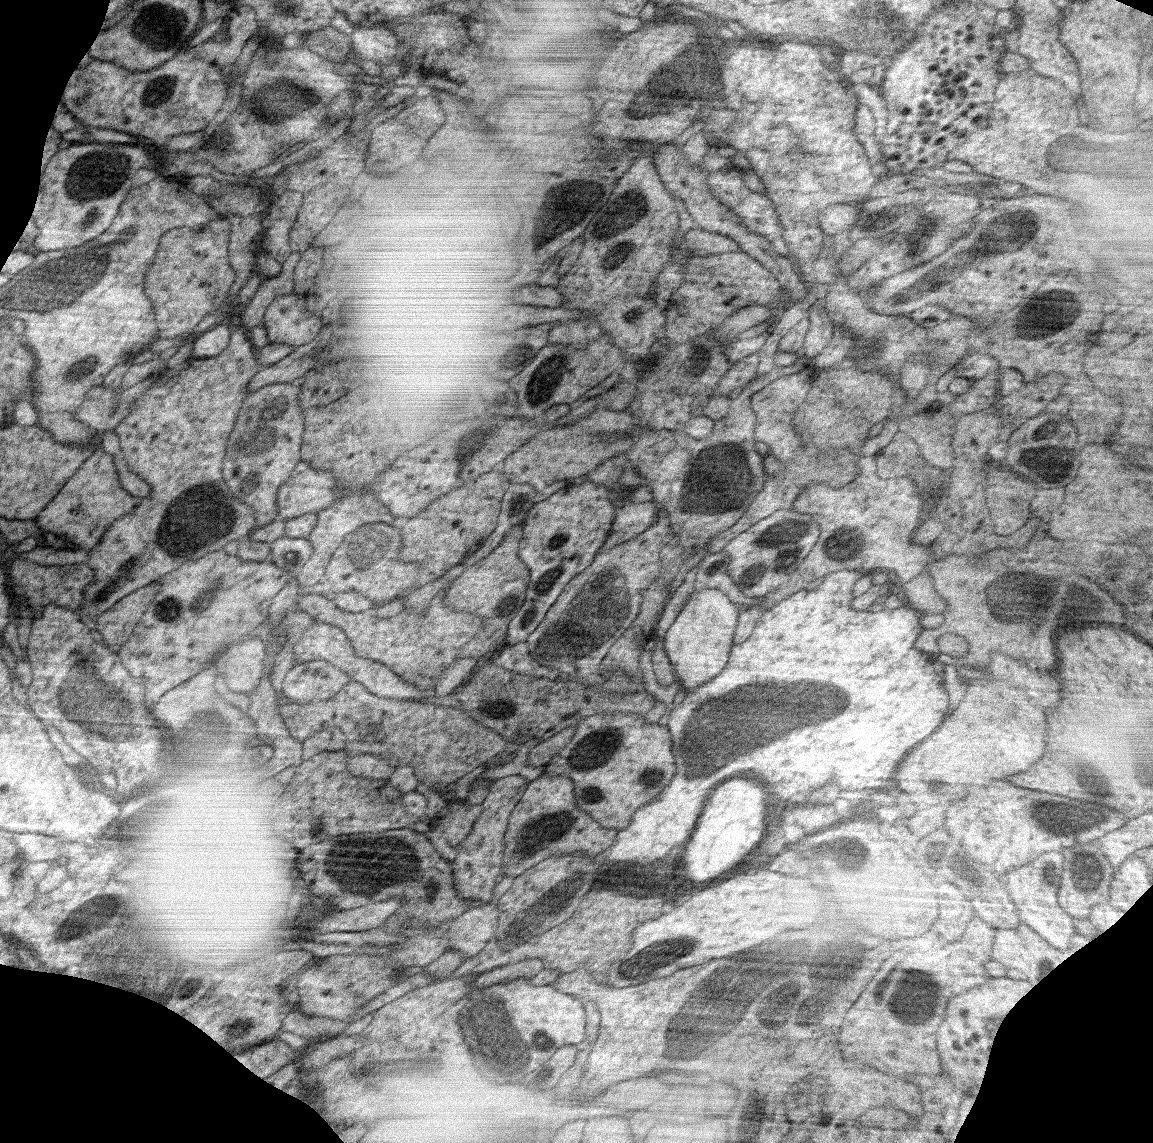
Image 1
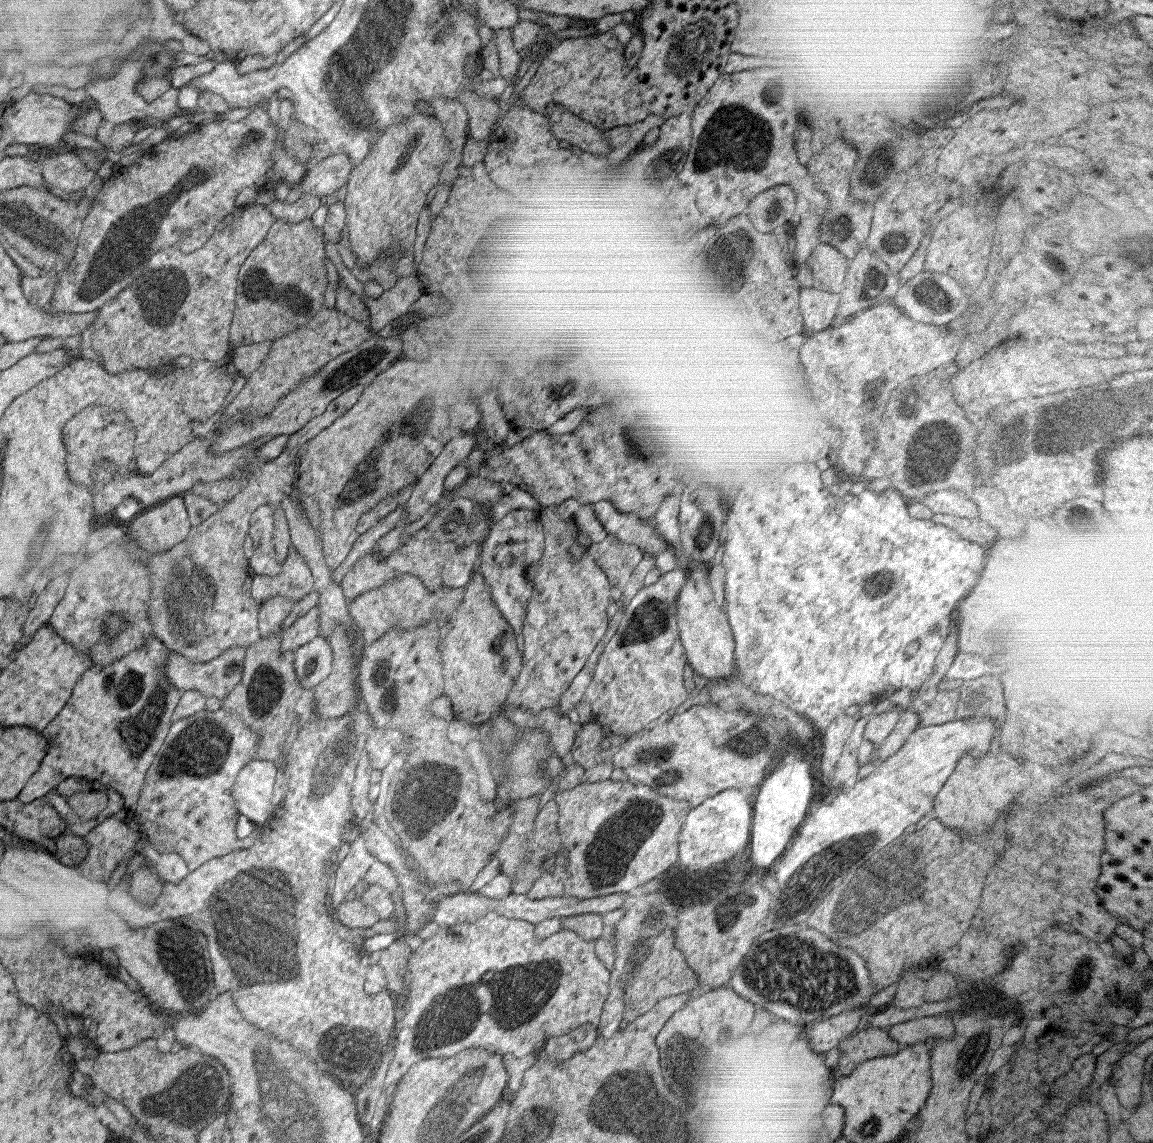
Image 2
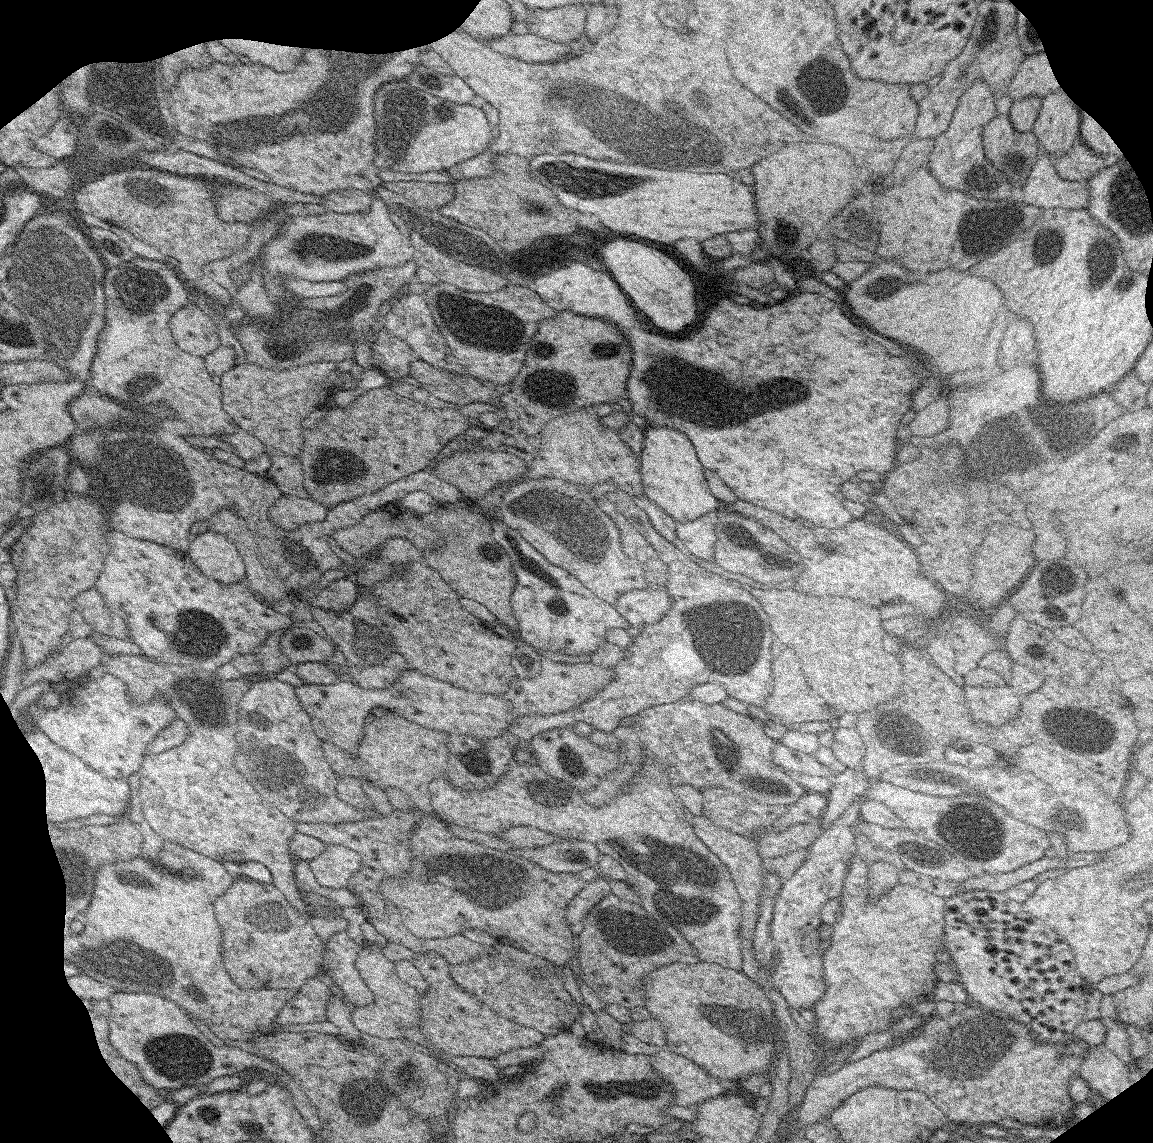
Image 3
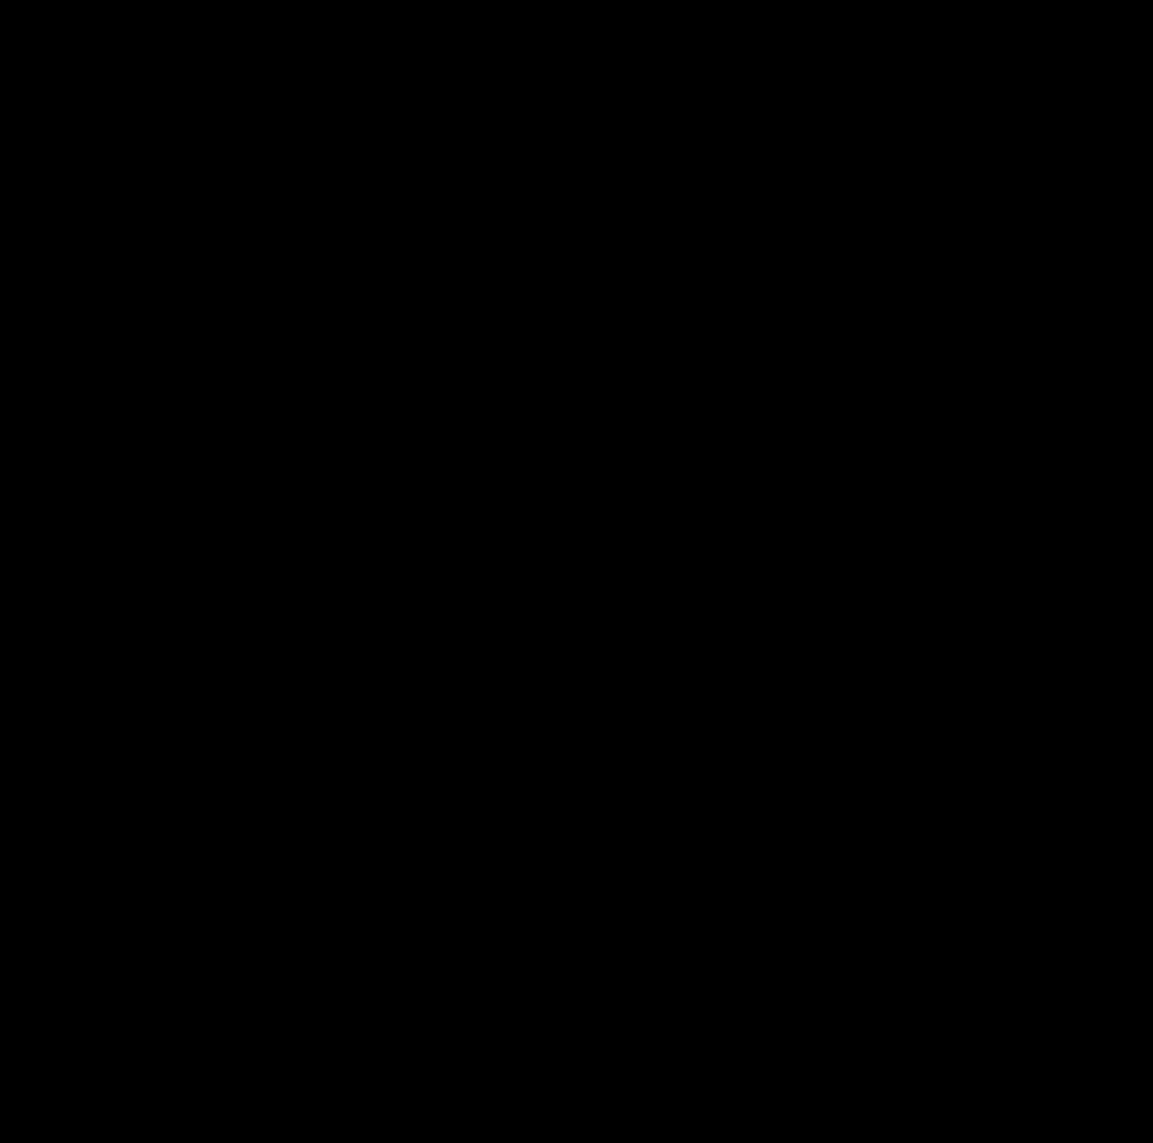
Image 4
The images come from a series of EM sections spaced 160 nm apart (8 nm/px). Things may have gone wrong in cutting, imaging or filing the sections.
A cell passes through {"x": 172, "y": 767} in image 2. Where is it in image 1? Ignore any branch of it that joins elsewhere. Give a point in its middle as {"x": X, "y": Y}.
{"x": 206, "y": 604}

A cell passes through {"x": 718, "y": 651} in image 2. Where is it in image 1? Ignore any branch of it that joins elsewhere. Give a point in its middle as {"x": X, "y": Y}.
{"x": 696, "y": 642}

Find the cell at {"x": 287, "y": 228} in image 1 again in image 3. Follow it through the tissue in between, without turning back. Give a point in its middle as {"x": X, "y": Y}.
{"x": 338, "y": 954}

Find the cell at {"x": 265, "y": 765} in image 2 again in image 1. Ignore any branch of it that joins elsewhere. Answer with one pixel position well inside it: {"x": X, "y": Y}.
{"x": 241, "y": 666}

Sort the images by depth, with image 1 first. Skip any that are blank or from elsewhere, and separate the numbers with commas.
1, 3, 2

